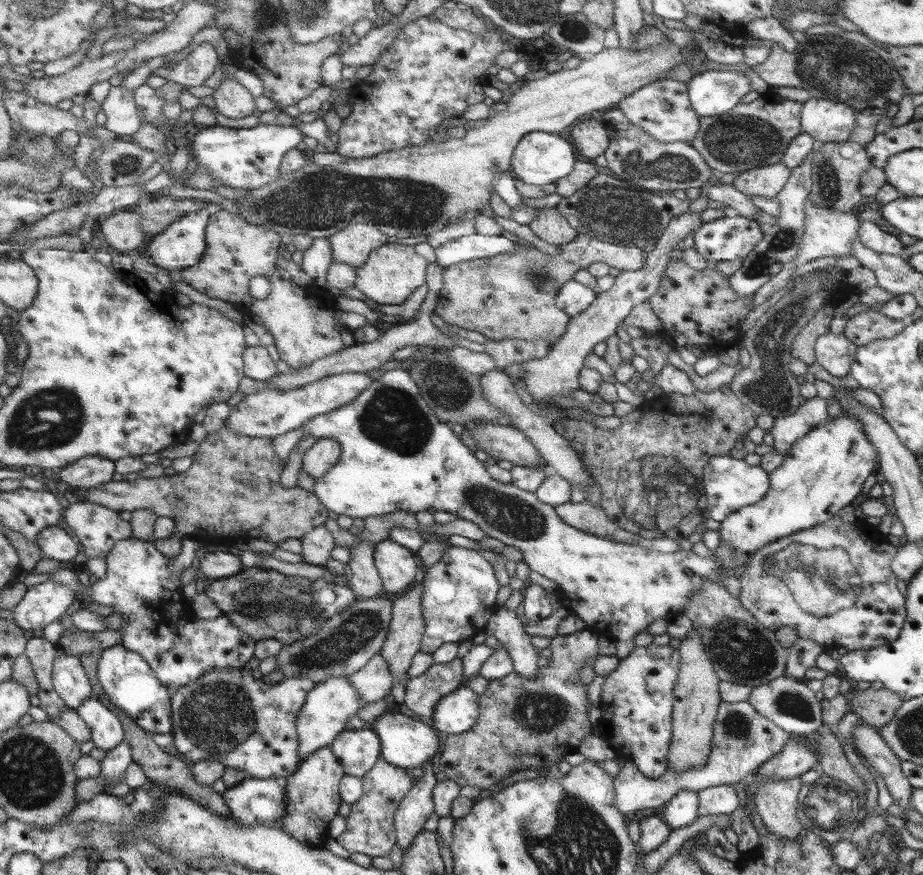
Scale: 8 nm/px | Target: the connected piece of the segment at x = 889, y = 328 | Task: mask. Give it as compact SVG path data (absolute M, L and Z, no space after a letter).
M863 311L848 318L844 337L856 347L865 346L872 341L896 337L907 322L888 318L880 311Z

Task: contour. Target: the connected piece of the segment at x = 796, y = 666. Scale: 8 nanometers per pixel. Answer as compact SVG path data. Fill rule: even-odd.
M799 638L790 648L787 658L786 674L790 677L805 680L807 670L816 666L816 658L822 654L823 647L813 640Z

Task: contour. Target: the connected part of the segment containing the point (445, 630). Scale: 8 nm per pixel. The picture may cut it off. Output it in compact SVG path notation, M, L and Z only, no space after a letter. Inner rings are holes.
M451 544L445 555L436 564L426 569L423 582L424 629L420 652L435 653L447 643L459 644L485 632L490 618L498 605L496 596L500 590L498 576L492 566L473 549L460 548Z

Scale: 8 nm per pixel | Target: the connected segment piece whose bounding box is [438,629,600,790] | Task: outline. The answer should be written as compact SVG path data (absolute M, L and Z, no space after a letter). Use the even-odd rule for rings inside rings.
M587 629L569 635L557 634L551 639L551 663L539 667L535 677L524 678L523 674L514 670L507 677L490 679L485 693L479 695L479 718L475 725L467 733L444 736L444 750L440 752L438 770L460 787L478 786L481 790L494 788L510 772L520 770L535 770L541 776L548 777L548 768L560 762L564 754L578 748L580 741L594 730L588 719L587 689L580 681L579 672L587 662L594 665L600 656L598 637L598 633Z

